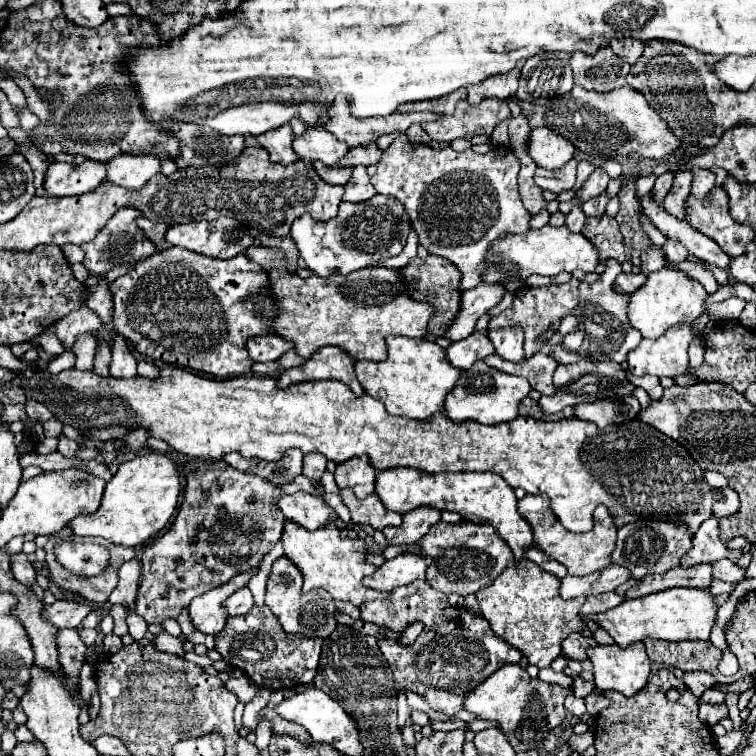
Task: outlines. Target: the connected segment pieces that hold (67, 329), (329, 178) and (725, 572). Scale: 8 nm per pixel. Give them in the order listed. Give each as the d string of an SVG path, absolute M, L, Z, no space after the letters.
M87 287L83 295L82 307L56 323L56 337L60 339L64 349L70 349L80 333L90 333L90 331L102 329L98 315L94 311L90 311L88 305L86 305L89 294L90 289Z
M314 163L314 169L330 185L346 185L352 175L352 167L328 167L324 163Z
M720 559L720 561L712 563L712 577L728 581L728 583L740 583L744 579L744 571L746 569L738 567L730 559Z

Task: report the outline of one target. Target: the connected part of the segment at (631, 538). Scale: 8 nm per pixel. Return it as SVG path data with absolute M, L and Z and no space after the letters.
M650 521L648 527L626 525L618 529L616 547L612 551L612 563L626 567L634 579L642 579L650 573L664 573L680 563L680 557L688 553L692 547L692 537L684 529L684 525L674 525L666 521Z

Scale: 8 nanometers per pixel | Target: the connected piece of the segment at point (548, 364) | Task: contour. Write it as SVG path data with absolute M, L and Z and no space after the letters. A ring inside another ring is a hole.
M494 353L494 355L486 357L484 363L488 367L498 369L498 371L512 373L512 375L520 375L520 377L528 379L528 383L532 385L532 389L540 391L542 395L552 395L554 393L552 375L554 375L558 363L550 355L538 353L538 355L532 355L530 359L520 361L520 363L512 363L512 361L506 361L506 359L502 359L502 357L498 357Z

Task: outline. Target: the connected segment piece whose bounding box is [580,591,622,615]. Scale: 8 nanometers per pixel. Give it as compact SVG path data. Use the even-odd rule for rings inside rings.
M614 591L612 593L606 593L606 595L596 595L596 597L586 597L586 603L582 605L581 615L584 613L602 613L606 609L612 609L616 607L618 603L622 603L622 597L616 595Z

